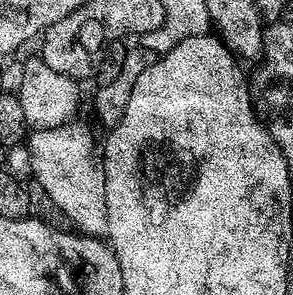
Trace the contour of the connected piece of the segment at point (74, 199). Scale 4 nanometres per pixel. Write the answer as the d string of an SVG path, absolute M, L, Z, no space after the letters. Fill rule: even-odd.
M71 120L62 126L35 129L27 139L34 176L55 206L64 212L83 235L97 238L108 233L103 157L91 130Z

